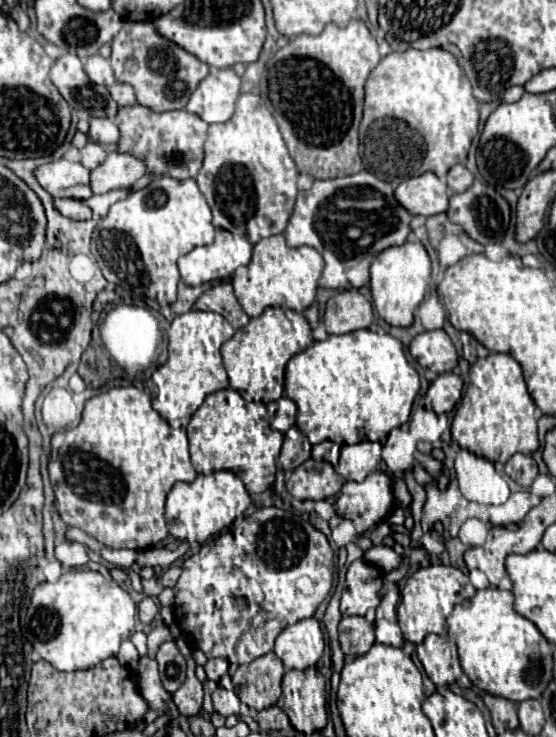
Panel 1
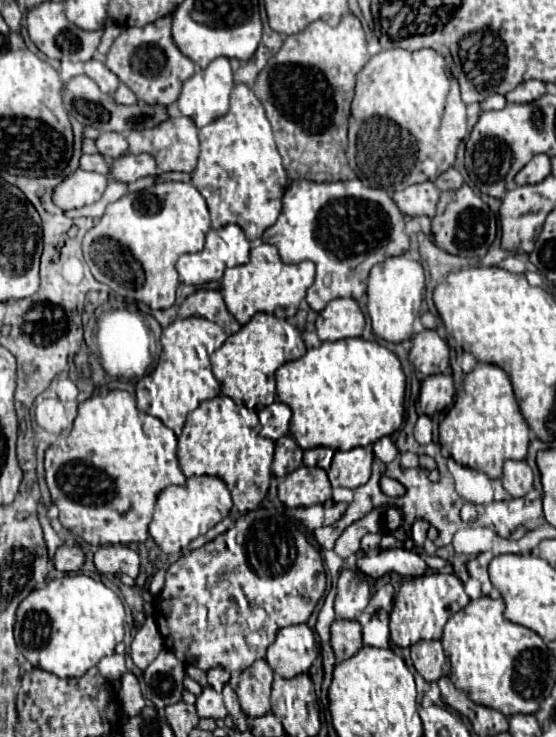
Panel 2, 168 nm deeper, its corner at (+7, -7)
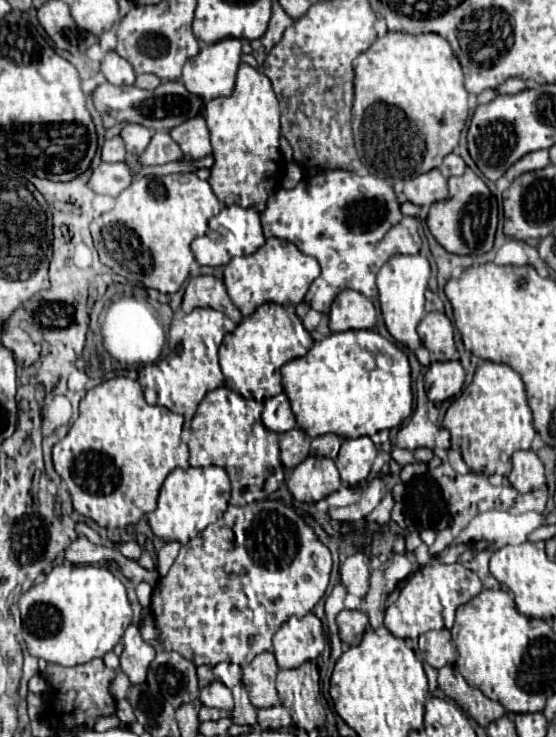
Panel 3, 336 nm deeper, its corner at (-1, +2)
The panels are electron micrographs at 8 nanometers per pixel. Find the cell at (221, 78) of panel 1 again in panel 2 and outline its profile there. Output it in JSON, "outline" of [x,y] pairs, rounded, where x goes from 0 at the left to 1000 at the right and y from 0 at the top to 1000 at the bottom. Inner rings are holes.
{"outline":[[[394,77],[372,94],[354,96],[344,107],[336,107],[336,113],[329,113],[318,145],[362,175],[387,161],[408,156],[415,121],[419,96],[412,80]]]}

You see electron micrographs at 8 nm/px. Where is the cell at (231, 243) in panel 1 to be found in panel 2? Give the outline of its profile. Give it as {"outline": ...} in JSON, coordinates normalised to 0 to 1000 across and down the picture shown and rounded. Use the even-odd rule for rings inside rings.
{"outline":[[[408,305],[408,308],[397,308],[397,311],[379,311],[372,316],[372,327],[369,327],[365,341],[322,349],[318,370],[322,370],[322,376],[333,387],[369,387],[369,384],[379,384],[379,381],[394,381],[408,362],[441,360],[448,354],[448,341],[451,341],[451,330],[437,319],[433,308]],[[401,322],[408,322],[408,327]]]}

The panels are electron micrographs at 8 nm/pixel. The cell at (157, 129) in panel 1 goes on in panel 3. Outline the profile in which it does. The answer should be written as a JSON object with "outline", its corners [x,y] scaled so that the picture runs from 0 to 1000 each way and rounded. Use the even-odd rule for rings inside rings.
{"outline":[[[351,157],[344,166],[329,166],[329,171],[308,176],[308,187],[315,187],[336,214],[358,217],[383,206],[376,193],[376,174],[365,157]]]}

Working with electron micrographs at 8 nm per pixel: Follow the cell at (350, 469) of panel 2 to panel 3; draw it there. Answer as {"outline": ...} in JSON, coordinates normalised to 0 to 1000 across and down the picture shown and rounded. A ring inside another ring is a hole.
{"outline":[[[649,592],[638,597],[617,597],[610,621],[603,624],[613,651],[621,651],[631,659],[656,654],[674,627],[674,619],[678,619],[678,611],[664,592]]]}

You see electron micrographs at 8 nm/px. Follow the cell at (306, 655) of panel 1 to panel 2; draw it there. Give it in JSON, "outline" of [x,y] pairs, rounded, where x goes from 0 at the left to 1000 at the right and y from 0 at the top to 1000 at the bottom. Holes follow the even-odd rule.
{"outline":[[[523,848],[498,859],[480,881],[480,900],[505,919],[531,919],[552,913],[574,881],[567,862],[552,848]]]}

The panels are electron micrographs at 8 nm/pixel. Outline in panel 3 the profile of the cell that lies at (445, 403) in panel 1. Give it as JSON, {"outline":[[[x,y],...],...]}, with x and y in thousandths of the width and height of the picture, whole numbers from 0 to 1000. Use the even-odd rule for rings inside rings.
{"outline":[[[826,488],[779,491],[764,505],[764,529],[772,543],[797,545],[829,532],[836,518],[836,502]]]}

